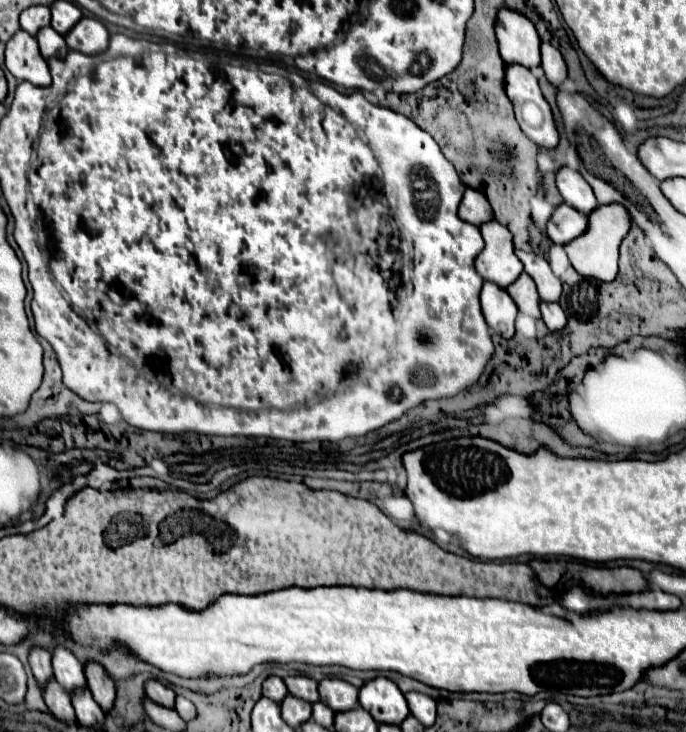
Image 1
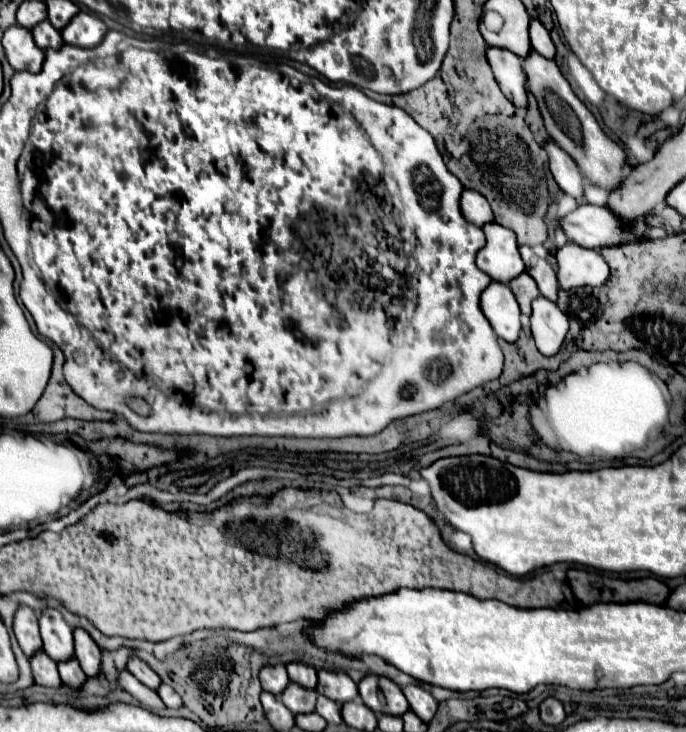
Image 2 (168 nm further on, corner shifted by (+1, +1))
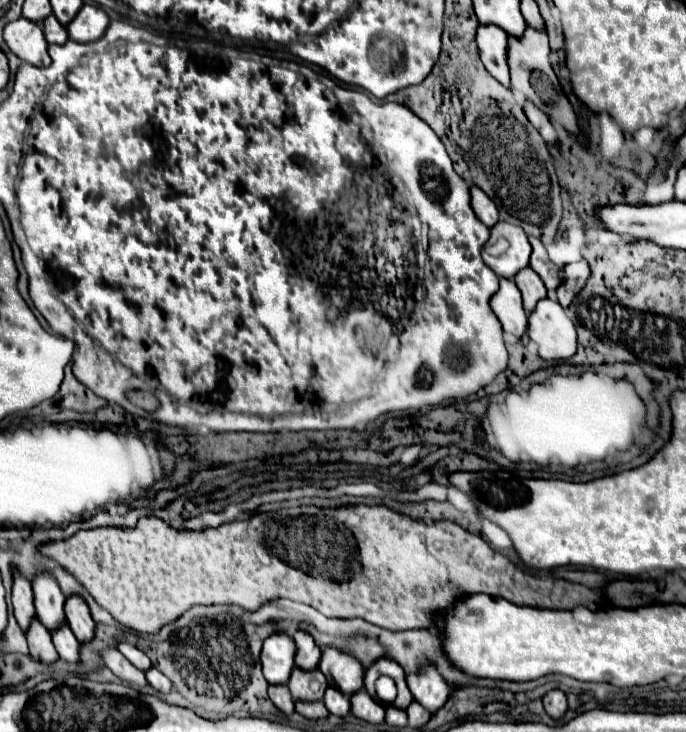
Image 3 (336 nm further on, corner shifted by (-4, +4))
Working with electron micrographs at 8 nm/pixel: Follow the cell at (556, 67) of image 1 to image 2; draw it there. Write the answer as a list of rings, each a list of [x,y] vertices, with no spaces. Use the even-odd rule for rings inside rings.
[[[531,20],[529,24],[529,38],[531,38],[531,46],[545,58],[553,58],[555,56],[555,46],[549,38],[549,32],[543,28],[543,24],[539,24],[539,20]]]

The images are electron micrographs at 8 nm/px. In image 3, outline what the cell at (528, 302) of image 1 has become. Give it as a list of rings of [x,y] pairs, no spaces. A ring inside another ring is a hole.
[[[530,267],[522,269],[522,271],[514,277],[514,283],[516,283],[518,289],[522,291],[522,297],[524,297],[524,309],[526,309],[526,313],[530,315],[530,313],[534,311],[536,303],[538,303],[540,299],[546,297],[546,287],[544,287],[542,279],[540,279]]]

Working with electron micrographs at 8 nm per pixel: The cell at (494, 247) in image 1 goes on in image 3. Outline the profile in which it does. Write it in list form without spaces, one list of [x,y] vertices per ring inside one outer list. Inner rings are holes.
[[[500,221],[492,227],[492,235],[482,249],[482,259],[498,277],[512,279],[518,273],[514,267],[528,267],[530,251],[526,233],[518,225]]]

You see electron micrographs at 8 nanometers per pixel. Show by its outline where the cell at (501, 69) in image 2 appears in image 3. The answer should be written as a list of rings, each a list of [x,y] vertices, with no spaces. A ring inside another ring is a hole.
[[[480,25],[476,33],[480,57],[488,73],[504,87],[510,87],[508,69],[508,33],[496,25]]]

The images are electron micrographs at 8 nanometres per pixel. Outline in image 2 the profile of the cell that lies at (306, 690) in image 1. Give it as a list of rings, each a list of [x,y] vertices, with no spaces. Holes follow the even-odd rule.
[[[289,662],[287,664],[289,678],[297,684],[303,684],[305,688],[315,688],[317,686],[317,670],[313,666],[301,664],[301,662]]]

